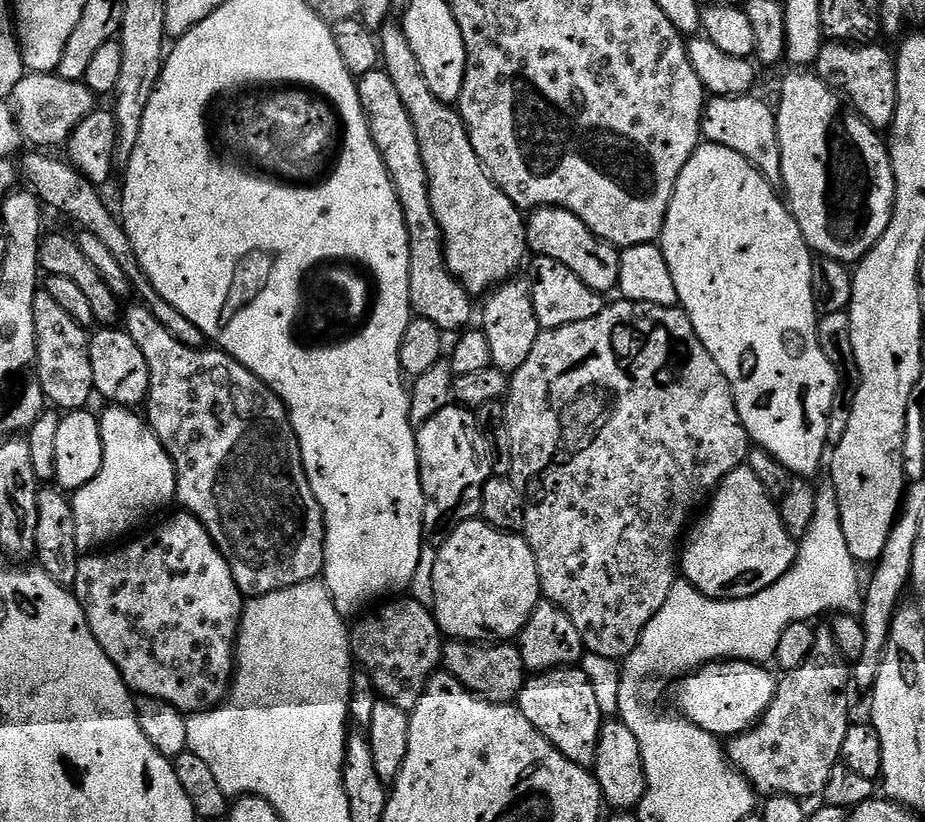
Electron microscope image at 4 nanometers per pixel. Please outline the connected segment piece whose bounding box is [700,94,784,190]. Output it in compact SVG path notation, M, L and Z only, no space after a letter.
M755 95L718 96L709 99L704 106L700 131L710 144L726 146L742 158L746 158L766 178L770 187L783 189L782 150L778 142L778 126L773 105L764 100L755 100Z

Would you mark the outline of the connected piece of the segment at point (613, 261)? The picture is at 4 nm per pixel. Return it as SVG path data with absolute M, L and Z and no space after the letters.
M537 208L527 213L526 223L529 253L562 262L566 270L578 274L578 278L582 278L582 282L586 282L586 286L595 292L608 294L611 288L613 291L619 285L621 249L595 236L582 218L570 214L570 210L565 208Z

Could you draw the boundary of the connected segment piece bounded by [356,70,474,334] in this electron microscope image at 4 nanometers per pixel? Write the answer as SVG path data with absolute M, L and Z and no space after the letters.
M377 70L361 76L356 89L362 102L362 110L366 114L370 138L374 138L378 154L382 154L382 162L402 206L410 242L412 311L419 319L434 322L434 326L438 326L445 334L459 333L471 325L468 323L472 320L474 300L453 278L444 261L444 235L440 233L434 210L430 206L428 175L426 166L422 166L422 150L418 146L418 134L414 134L414 122L410 122L410 114L406 114L406 106L402 103L402 97L398 95L390 74Z

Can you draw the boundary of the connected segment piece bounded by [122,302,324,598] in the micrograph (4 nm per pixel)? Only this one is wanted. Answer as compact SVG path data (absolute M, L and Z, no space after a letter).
M136 302L133 305L129 312L127 309L123 313L122 327L130 334L130 338L134 338L134 343L142 350L142 354L146 354L146 366L150 366L146 423L152 429L152 433L160 439L172 460L176 471L176 500L184 507L181 509L198 518L202 526L206 526L214 546L230 566L230 574L234 574L234 582L245 597L265 596L271 592L286 590L290 586L298 586L307 580L317 579L324 571L324 511L320 509L314 498L314 490L310 490L310 482L304 473L302 454L288 417L288 409L254 373L242 367L237 360L233 360L225 352L213 350L208 346L203 348L182 346L182 342L178 342L178 338L174 338L174 334L170 334L170 330L166 330L166 326L162 326L162 322L158 322L158 318L154 318L154 314L150 314L150 310L146 310L143 304Z

